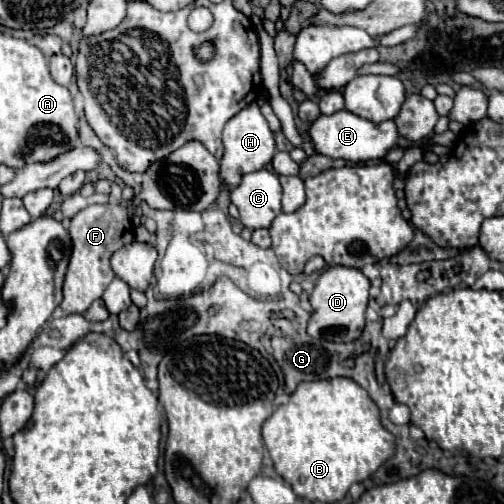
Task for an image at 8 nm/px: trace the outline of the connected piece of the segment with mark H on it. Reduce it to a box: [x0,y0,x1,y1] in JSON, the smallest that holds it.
[220,102,276,190]

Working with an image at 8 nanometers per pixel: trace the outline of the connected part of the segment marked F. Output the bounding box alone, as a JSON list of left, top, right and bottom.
[60,202,134,314]

